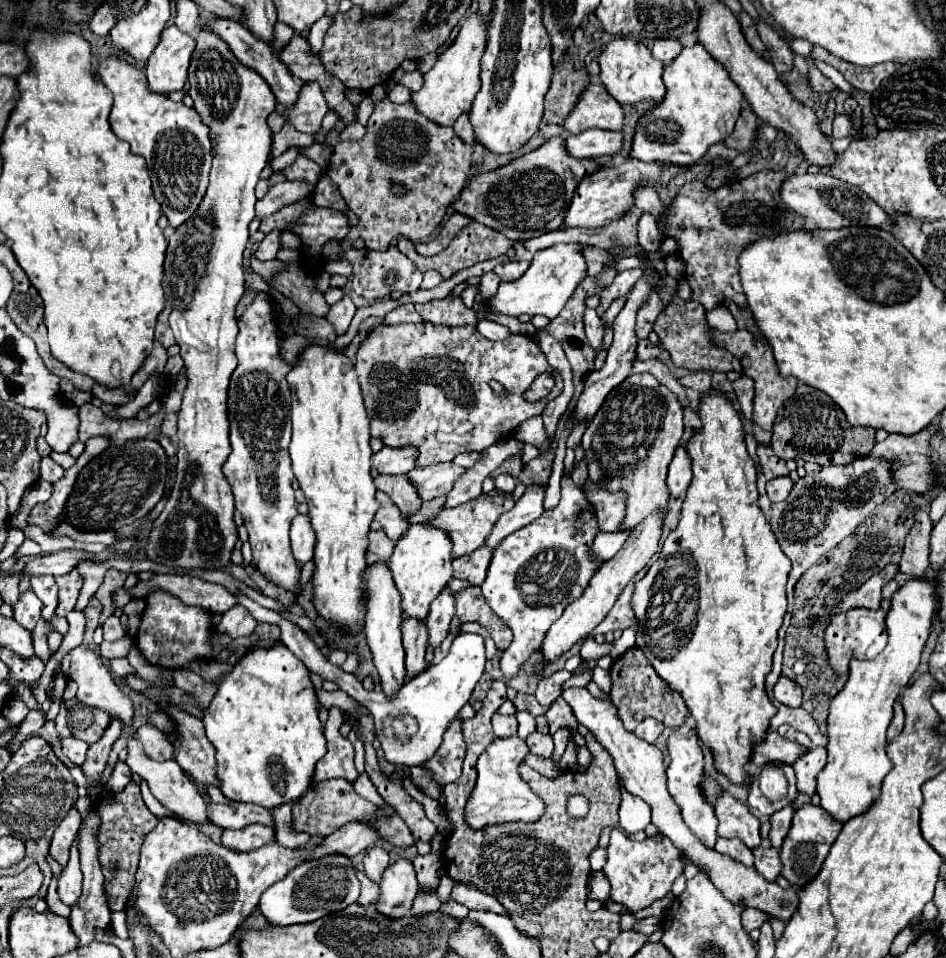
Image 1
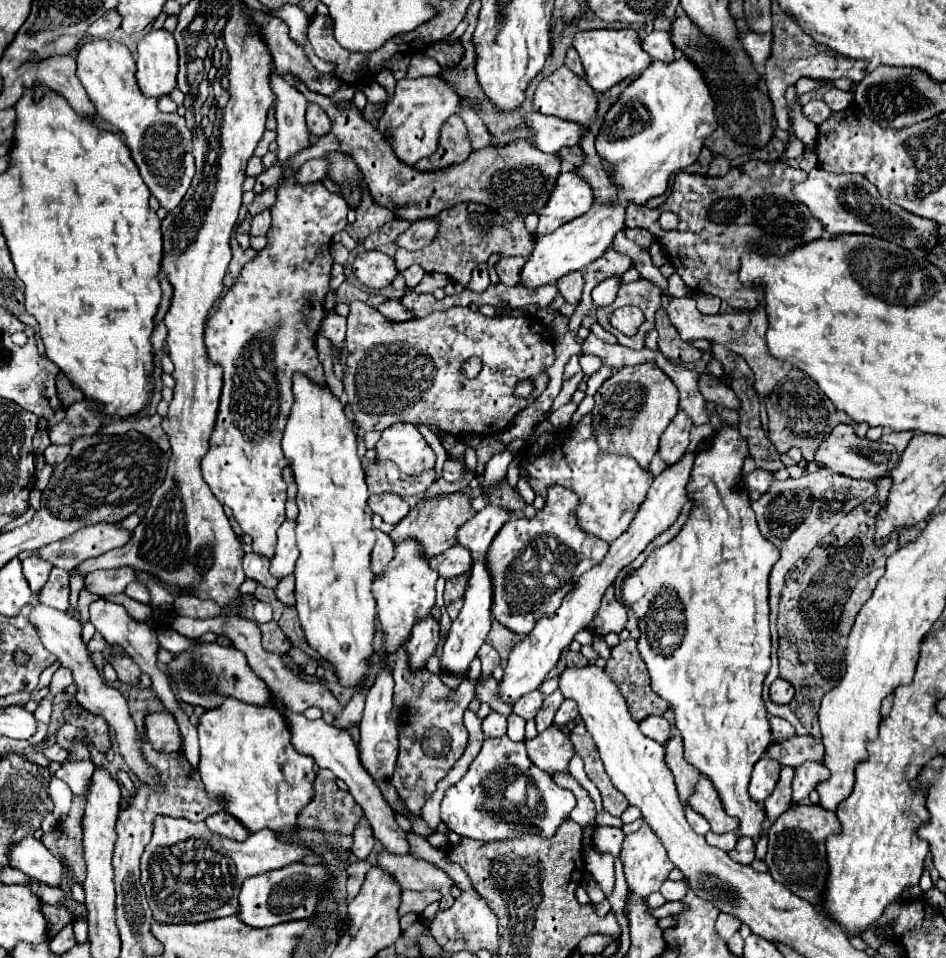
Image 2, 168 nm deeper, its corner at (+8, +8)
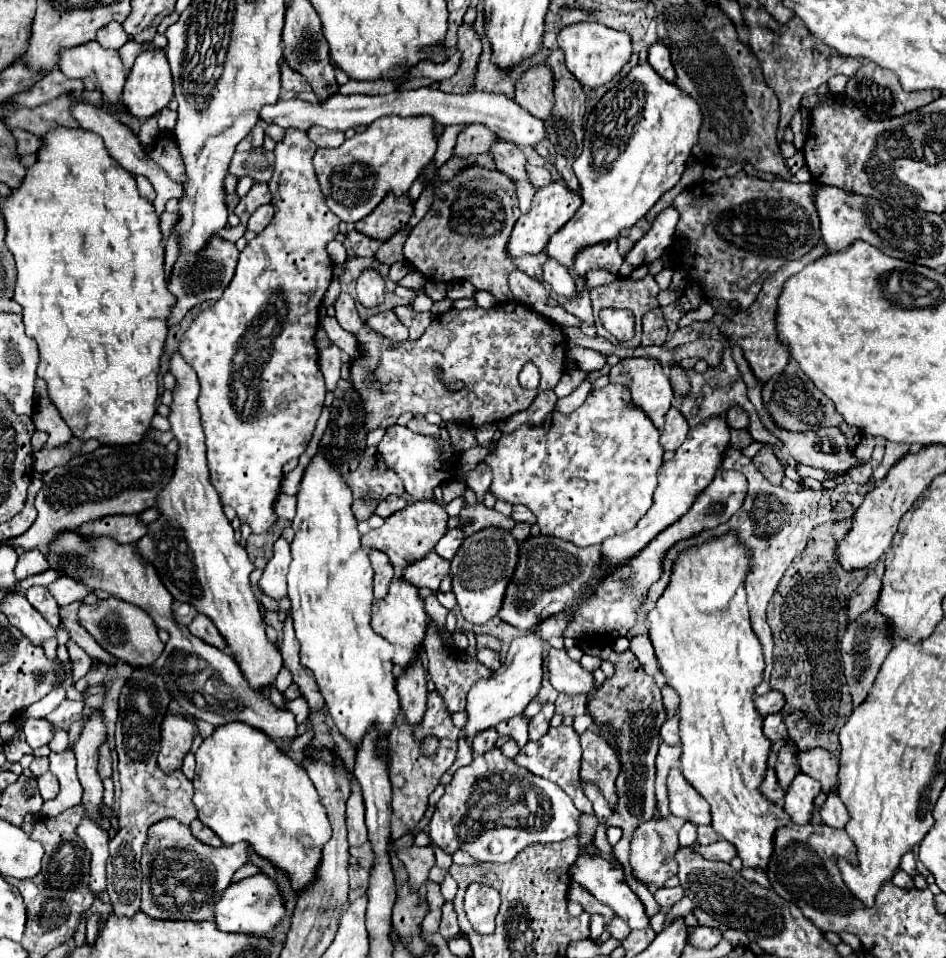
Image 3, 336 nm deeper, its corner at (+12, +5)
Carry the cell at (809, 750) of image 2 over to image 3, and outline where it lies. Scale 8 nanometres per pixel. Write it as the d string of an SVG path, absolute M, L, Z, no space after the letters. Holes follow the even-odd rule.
M824 748L806 750L806 752L800 750L796 756L800 762L800 772L820 780L822 790L826 794L838 786L838 760L834 760L828 750Z

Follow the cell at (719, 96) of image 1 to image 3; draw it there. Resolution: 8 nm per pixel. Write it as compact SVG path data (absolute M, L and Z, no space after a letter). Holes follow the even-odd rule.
M650 64L634 66L602 96L586 120L584 152L574 162L584 204L560 232L552 234L544 248L546 258L570 268L584 246L616 240L624 228L644 218L660 196L680 180L692 146L698 142L700 122L700 108L674 82L660 78ZM612 148L618 148L618 156L610 164Z

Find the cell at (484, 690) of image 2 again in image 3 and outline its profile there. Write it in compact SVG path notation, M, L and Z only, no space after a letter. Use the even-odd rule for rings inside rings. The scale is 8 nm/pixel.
M428 626L424 638L424 650L428 656L428 672L436 684L436 690L444 694L446 706L450 712L464 710L468 690L492 672L480 662L464 662L458 654L448 652L440 644L440 636L434 626Z

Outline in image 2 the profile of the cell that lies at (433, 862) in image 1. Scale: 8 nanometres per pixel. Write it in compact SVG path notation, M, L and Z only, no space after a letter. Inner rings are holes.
M402 891L402 901L400 901L400 911L402 917L406 913L422 913L424 907L439 901L442 898L438 891Z

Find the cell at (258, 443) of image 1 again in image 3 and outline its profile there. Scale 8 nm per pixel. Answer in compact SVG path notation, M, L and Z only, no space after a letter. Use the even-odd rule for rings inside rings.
M286 130L284 138L276 144L274 150L274 174L272 180L268 182L270 192L272 192L272 206L274 206L274 218L272 222L254 238L248 242L248 246L240 252L240 260L236 266L236 274L232 278L232 282L228 284L228 288L224 290L222 298L210 306L208 310L200 312L194 322L190 324L190 328L184 332L182 340L180 340L180 354L182 358L186 358L186 362L196 370L198 374L198 382L202 386L200 396L198 396L198 408L200 408L200 416L202 416L202 428L204 428L204 436L206 436L206 452L208 452L208 468L210 468L210 482L216 488L220 502L226 506L232 506L240 518L240 522L248 524L252 528L252 534L270 534L274 524L278 522L278 516L274 512L274 504L276 498L280 494L280 482L282 482L282 468L288 460L292 458L300 458L312 438L316 420L320 416L320 410L324 406L324 396L326 396L326 386L324 386L324 376L318 368L318 348L314 344L314 334L318 330L318 308L322 304L324 292L328 290L330 282L332 282L332 260L326 254L326 244L330 240L334 240L334 236L338 234L338 224L340 218L326 206L326 198L320 190L320 184L316 180L314 174L314 166L312 166L312 156L316 152L316 146L312 146L312 142L306 138L304 130Z

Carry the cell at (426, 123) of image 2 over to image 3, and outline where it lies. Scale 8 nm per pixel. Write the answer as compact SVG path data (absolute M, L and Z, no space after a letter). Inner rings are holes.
M390 114L372 122L366 132L344 140L338 148L318 148L312 162L330 210L344 222L358 222L368 216L388 192L396 196L406 194L436 152L438 138L434 128L436 120L428 116L404 118Z

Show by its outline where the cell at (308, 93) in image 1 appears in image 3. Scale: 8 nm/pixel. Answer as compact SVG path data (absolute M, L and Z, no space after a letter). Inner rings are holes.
M312 126L312 130L308 130L308 138L310 138L318 148L338 148L340 142L344 142L344 134L342 134L342 132L324 130L324 128L320 128L320 126Z

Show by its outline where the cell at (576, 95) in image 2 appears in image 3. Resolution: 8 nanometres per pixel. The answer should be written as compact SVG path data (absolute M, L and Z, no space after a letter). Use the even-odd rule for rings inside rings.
M534 66L530 68L518 82L516 82L516 96L514 100L528 110L536 118L550 118L554 106L554 74L548 66Z

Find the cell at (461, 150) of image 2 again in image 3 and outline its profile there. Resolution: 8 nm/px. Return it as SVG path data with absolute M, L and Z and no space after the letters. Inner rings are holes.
M470 124L458 134L452 156L454 158L468 158L468 156L474 156L474 154L484 154L484 152L488 152L488 148L492 146L492 142L496 138L498 136L494 132L490 132L486 126Z

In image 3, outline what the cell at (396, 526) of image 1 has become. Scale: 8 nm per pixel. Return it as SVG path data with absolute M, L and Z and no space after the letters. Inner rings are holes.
M388 496L388 498L384 498L384 500L378 504L378 508L374 510L374 514L382 516L382 518L388 518L388 516L392 516L394 512L402 510L404 506L406 506L406 500L404 500L404 498L400 498L400 496Z

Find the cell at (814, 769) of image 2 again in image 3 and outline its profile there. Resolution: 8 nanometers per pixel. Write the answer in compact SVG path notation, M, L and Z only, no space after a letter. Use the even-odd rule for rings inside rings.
M798 774L794 782L790 784L786 796L784 796L784 812L792 818L796 824L808 824L812 806L814 806L814 796L820 792L820 782L806 774Z

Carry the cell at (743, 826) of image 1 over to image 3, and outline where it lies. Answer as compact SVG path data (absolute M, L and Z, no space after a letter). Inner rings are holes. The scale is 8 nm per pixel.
M678 766L670 770L668 796L670 796L670 812L674 816L682 816L698 826L710 824L708 802L694 790L694 786L688 780L682 778L682 770Z

